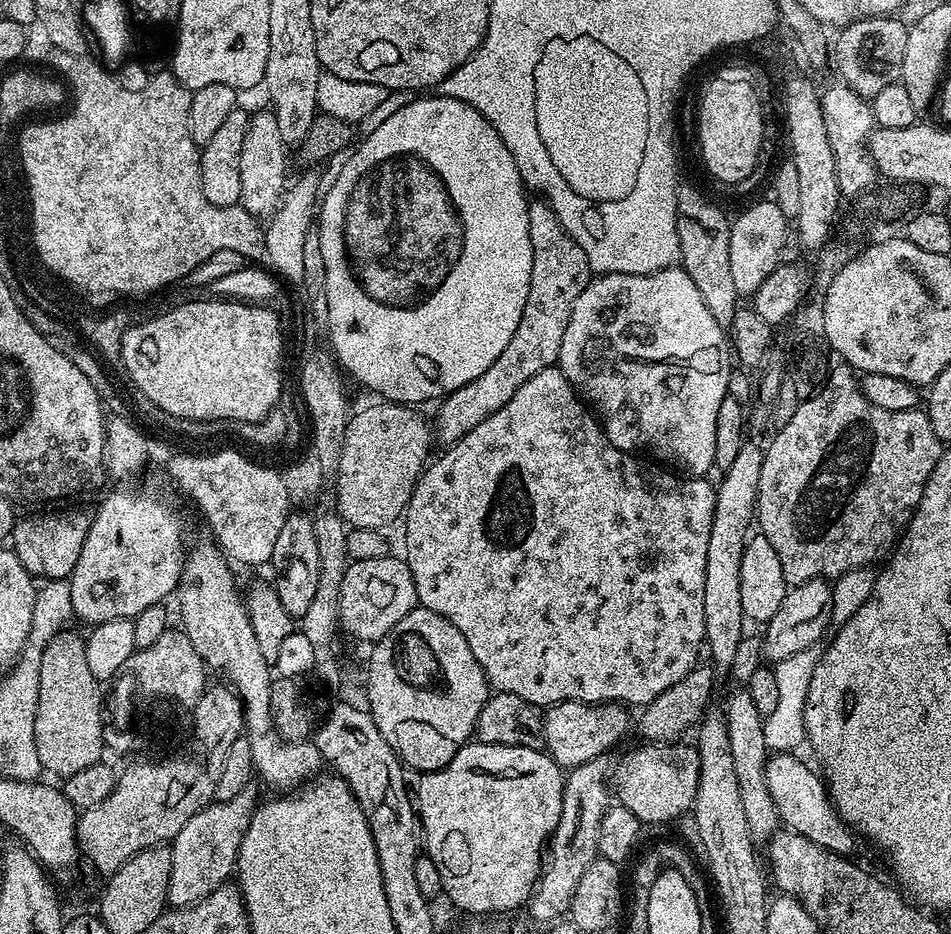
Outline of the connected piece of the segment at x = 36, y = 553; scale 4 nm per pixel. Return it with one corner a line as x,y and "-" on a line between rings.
52,512
49,516
32,516
29,520
20,518
12,531
10,547
32,577
44,582
68,580
74,566
78,566
78,554
82,554
82,542
86,542
91,525
92,516
84,512

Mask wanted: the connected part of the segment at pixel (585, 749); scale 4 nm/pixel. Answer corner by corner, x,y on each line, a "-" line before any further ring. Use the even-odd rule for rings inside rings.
567,700
544,712
544,748
561,769
571,770
591,760
599,760
628,732
629,709
623,704
587,704

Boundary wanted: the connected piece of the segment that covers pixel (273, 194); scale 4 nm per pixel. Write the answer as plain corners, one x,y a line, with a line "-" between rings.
271,110
256,113
253,111
248,121
246,138
242,141
242,158
240,159
240,173
242,174
240,204
251,216
271,217
280,205
280,201
283,200
286,181
289,179
288,152
289,149
278,131
275,114

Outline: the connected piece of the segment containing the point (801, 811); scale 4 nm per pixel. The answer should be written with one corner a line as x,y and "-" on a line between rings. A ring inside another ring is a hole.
778,752
769,755
765,762
765,782
770,798
776,807
777,817
784,820
789,829
802,838
814,842
819,848
837,852
840,856
851,857
856,848
858,836
845,820
836,813
832,799
828,796
825,781
816,776
792,752

